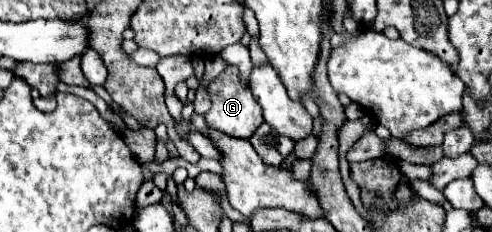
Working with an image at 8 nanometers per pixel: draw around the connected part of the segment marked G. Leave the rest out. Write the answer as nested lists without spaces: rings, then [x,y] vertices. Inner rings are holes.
[[[228,65],[216,79],[212,79],[208,83],[208,95],[212,99],[212,107],[210,111],[204,115],[206,119],[206,125],[210,129],[218,129],[230,137],[238,137],[238,139],[250,139],[254,135],[254,131],[264,123],[264,117],[262,117],[262,107],[260,103],[254,99],[252,91],[250,91],[250,85],[248,83],[242,83],[240,79],[240,73],[238,73],[238,67],[232,67]]]

